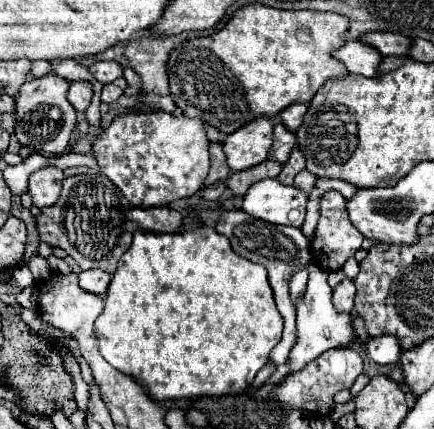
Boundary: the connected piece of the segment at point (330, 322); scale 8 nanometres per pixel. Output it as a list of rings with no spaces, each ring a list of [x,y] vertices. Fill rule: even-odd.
[[[310,263],[308,269],[308,289],[306,295],[300,303],[300,307],[296,307],[296,317],[298,317],[298,345],[292,349],[290,353],[290,373],[302,369],[306,363],[310,363],[312,359],[316,359],[320,353],[340,347],[340,345],[348,345],[350,341],[356,341],[356,331],[350,323],[350,315],[348,313],[338,313],[332,305],[332,289],[326,283],[328,273],[322,273],[322,269],[318,269],[314,263]]]

